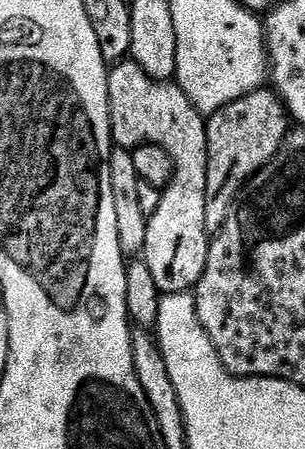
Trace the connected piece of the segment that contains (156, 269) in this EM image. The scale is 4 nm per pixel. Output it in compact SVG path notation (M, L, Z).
M131 59L116 62L109 70L109 122L111 123L111 131L113 132L114 146L130 151L137 149L141 145L158 145L163 147L163 151L167 151L167 155L171 155L173 160L173 168L179 174L179 185L181 181L181 197L162 196L159 203L159 211L155 211L155 215L149 218L149 230L147 231L147 243L143 250L143 259L147 263L147 267L151 267L151 276L155 278L155 287L159 287L162 295L166 293L187 293L196 290L199 279L203 275L203 271L207 267L207 255L209 254L210 234L205 227L205 212L207 211L207 124L206 118L201 116L201 112L187 99L187 95L183 95L183 91L173 81L156 81L151 79L151 75L147 75L143 71L143 67L139 67Z

